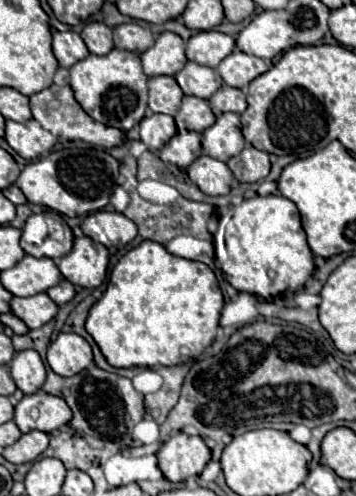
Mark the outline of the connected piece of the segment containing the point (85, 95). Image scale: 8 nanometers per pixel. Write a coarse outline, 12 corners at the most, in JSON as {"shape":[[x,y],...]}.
{"shape":[[113,48],[69,70],[81,108],[129,132],[148,107],[139,54]]}

